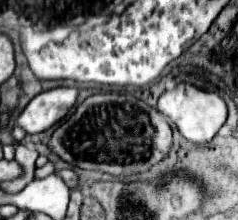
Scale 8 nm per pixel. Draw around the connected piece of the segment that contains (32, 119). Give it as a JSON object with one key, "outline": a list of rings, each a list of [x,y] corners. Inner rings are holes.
{"outline":[[[56,87],[56,89],[42,91],[26,105],[16,125],[24,127],[26,133],[46,131],[62,117],[66,117],[70,107],[74,107],[76,99],[78,99],[76,87]]]}

